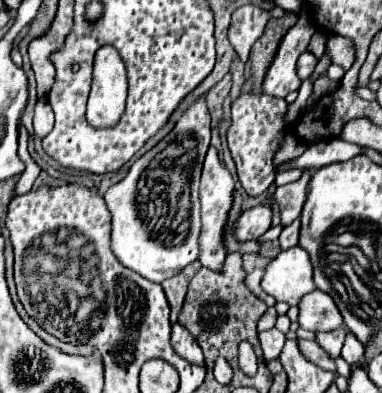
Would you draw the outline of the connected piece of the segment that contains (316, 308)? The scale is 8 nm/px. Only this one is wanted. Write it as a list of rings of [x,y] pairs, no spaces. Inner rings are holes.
[[[314,290],[300,300],[298,322],[306,330],[330,332],[342,326],[342,316],[328,294],[322,294],[322,290]]]

